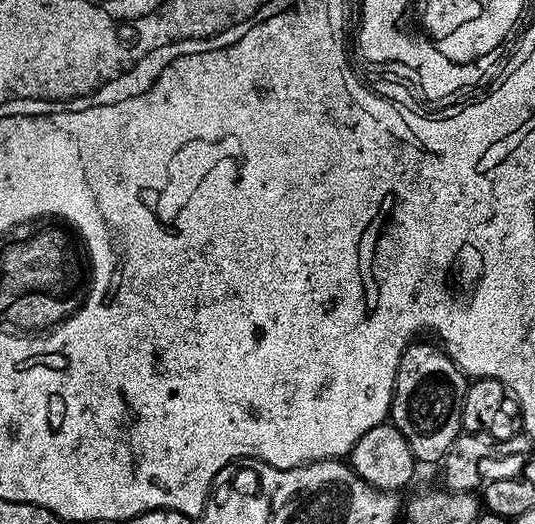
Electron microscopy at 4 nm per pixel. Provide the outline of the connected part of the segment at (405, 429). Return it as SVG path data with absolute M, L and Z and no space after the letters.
M411 343L402 352L394 396L390 400L389 419L404 434L419 465L437 465L446 457L454 439L463 431L462 407L468 377L441 347Z

